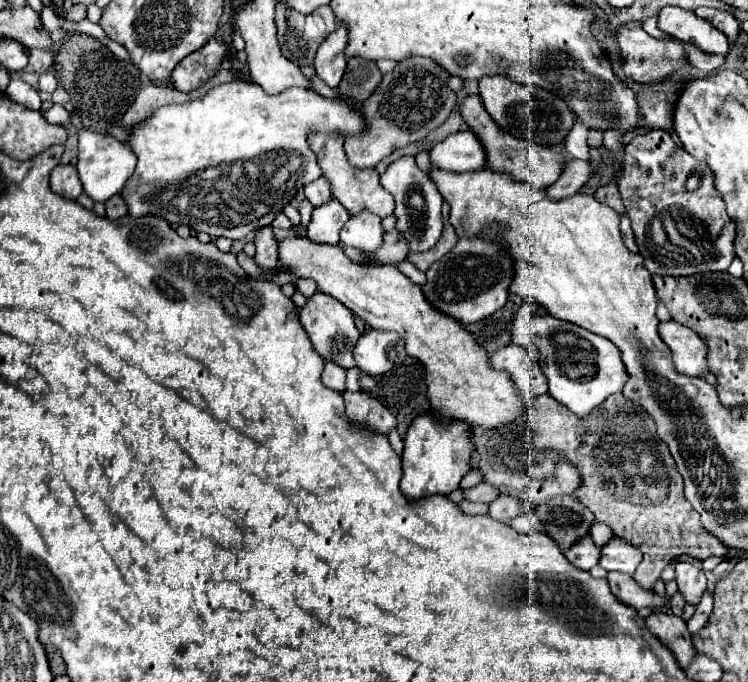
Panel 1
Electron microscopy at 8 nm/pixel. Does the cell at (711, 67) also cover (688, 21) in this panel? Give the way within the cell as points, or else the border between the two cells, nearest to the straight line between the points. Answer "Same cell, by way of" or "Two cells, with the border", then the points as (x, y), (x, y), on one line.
Two cells, with the border (679, 40), (687, 41), (687, 44), (695, 45), (695, 48), (701, 49), (703, 52), (719, 54), (719, 56), (725, 56)

